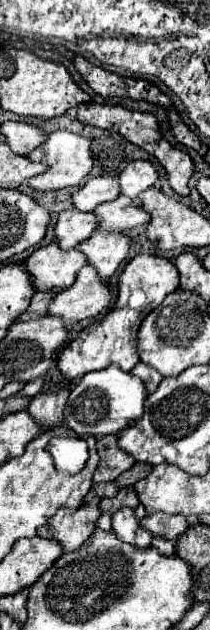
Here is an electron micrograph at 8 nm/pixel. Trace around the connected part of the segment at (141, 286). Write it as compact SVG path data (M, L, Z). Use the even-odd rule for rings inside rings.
M139 254L121 272L117 288L117 298L112 309L101 320L83 328L79 336L69 342L57 356L59 372L71 382L83 378L87 372L105 370L105 366L109 364L117 364L123 372L129 372L139 362L137 330L143 318L153 308L157 308L167 294L179 288L179 272L175 270L175 264L167 258Z

